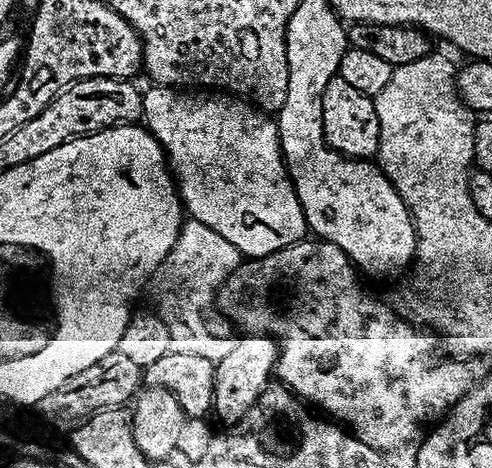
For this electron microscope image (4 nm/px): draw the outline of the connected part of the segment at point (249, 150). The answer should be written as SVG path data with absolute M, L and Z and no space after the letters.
M163 86L143 89L142 110L143 123L164 147L168 167L180 193L180 203L191 219L217 231L244 258L271 256L273 252L305 239L308 223L302 214L292 179L288 176L288 168L284 165L276 121L271 115L231 94Z

